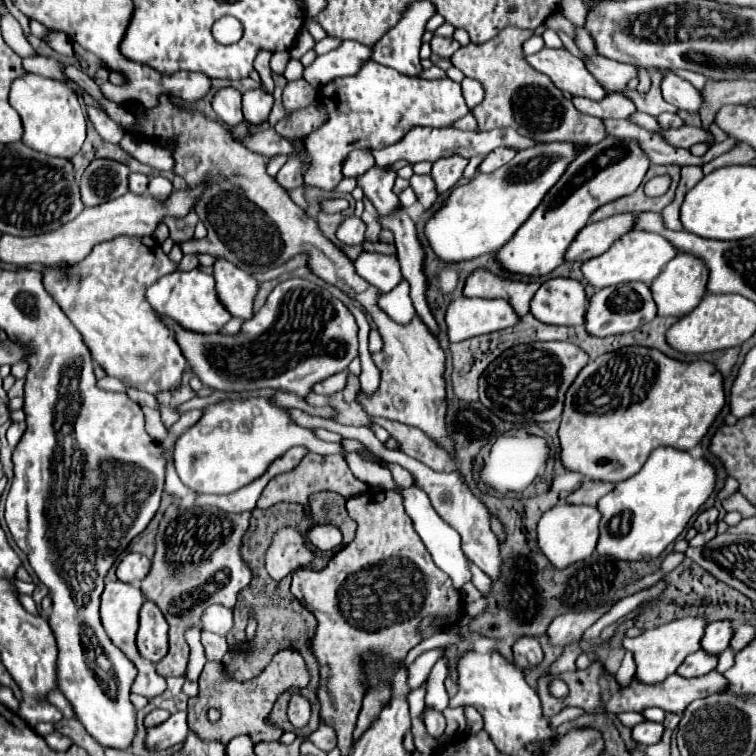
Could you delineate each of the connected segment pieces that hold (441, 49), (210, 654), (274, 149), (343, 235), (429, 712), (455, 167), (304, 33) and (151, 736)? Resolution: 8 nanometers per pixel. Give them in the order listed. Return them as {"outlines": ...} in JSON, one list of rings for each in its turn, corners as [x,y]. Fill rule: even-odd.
{"outlines":[[[[432,37],[430,41],[430,47],[432,47],[432,53],[440,55],[440,57],[452,57],[458,49],[460,49],[460,43],[454,41],[452,37],[446,39],[446,37]]],[[[202,631],[201,643],[205,649],[207,661],[222,661],[222,658],[228,649],[226,637],[208,631]]],[[[256,129],[250,137],[242,141],[250,151],[274,157],[274,155],[290,155],[296,151],[294,143],[278,135],[274,129]]],[[[352,215],[340,225],[340,229],[336,231],[336,237],[346,245],[356,245],[356,243],[362,243],[364,231],[366,231],[366,223]]],[[[426,709],[424,711],[424,725],[426,725],[426,731],[428,735],[432,735],[434,739],[438,739],[440,735],[444,735],[444,729],[446,729],[446,719],[440,711],[434,711],[434,709]]],[[[450,155],[448,159],[438,159],[432,165],[432,177],[436,181],[438,193],[450,191],[458,183],[458,171],[462,171],[468,165],[468,159],[462,159],[462,155]]],[[[304,27],[304,29],[300,31],[300,35],[296,37],[294,47],[290,49],[290,57],[292,57],[292,59],[300,59],[306,51],[314,49],[314,45],[316,45],[316,41],[314,41],[314,39],[312,39],[312,35],[308,33],[308,29]]],[[[186,711],[170,715],[168,721],[148,729],[146,733],[146,749],[148,751],[162,751],[178,745],[186,739],[188,725],[186,725]]]]}

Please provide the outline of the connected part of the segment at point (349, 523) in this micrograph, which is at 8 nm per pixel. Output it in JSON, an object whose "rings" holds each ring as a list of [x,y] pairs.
{"rings":[[[320,491],[320,493],[314,493],[308,497],[308,503],[312,507],[312,515],[316,521],[320,523],[336,523],[340,525],[340,531],[344,535],[342,539],[342,547],[346,547],[352,539],[354,539],[354,533],[356,533],[356,523],[348,517],[346,513],[346,499],[338,493],[332,493],[332,491]]]}

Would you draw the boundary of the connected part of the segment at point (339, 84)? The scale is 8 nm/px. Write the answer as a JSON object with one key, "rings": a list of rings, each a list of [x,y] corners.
{"rings":[[[372,59],[364,63],[358,75],[338,77],[320,89],[320,103],[324,105],[328,119],[304,139],[306,151],[310,151],[312,167],[304,173],[304,183],[334,189],[342,175],[342,163],[354,149],[382,149],[400,141],[412,127],[446,127],[456,119],[470,113],[460,93],[460,83],[444,79],[418,79],[398,75],[392,67],[380,67]]]}

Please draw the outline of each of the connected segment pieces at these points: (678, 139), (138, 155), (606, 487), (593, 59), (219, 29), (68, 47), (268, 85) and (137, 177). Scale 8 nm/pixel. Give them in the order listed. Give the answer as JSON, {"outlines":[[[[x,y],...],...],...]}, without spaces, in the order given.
{"outlines":[[[[682,125],[678,129],[660,129],[656,131],[656,135],[660,135],[662,139],[666,139],[666,143],[674,145],[674,147],[686,147],[690,149],[694,143],[712,143],[714,137],[710,133],[706,133],[704,129],[698,129],[698,127],[690,127],[690,125]]],[[[125,133],[119,145],[135,159],[160,171],[171,171],[174,159],[169,151],[158,148],[152,143],[139,142],[130,133]]],[[[584,481],[574,493],[566,497],[566,503],[570,505],[596,505],[600,497],[604,497],[608,491],[612,491],[612,483],[600,483],[600,481]]],[[[596,53],[586,55],[584,63],[586,63],[586,69],[594,75],[594,79],[602,85],[606,93],[624,91],[628,81],[638,77],[638,67],[628,63],[618,63],[614,59],[606,59]]],[[[222,17],[214,23],[214,39],[222,45],[236,43],[242,37],[242,25],[234,17]]],[[[50,31],[50,35],[46,37],[46,43],[60,55],[66,55],[66,57],[72,57],[74,51],[72,51],[72,41],[64,35],[64,33],[58,33],[58,31]]],[[[260,49],[258,51],[258,57],[254,61],[254,69],[260,73],[260,79],[262,79],[262,85],[268,93],[274,91],[274,81],[272,81],[272,73],[270,73],[270,57],[272,53],[266,51],[266,49]]],[[[130,173],[130,191],[136,195],[142,195],[148,187],[148,177],[142,173]]]]}

